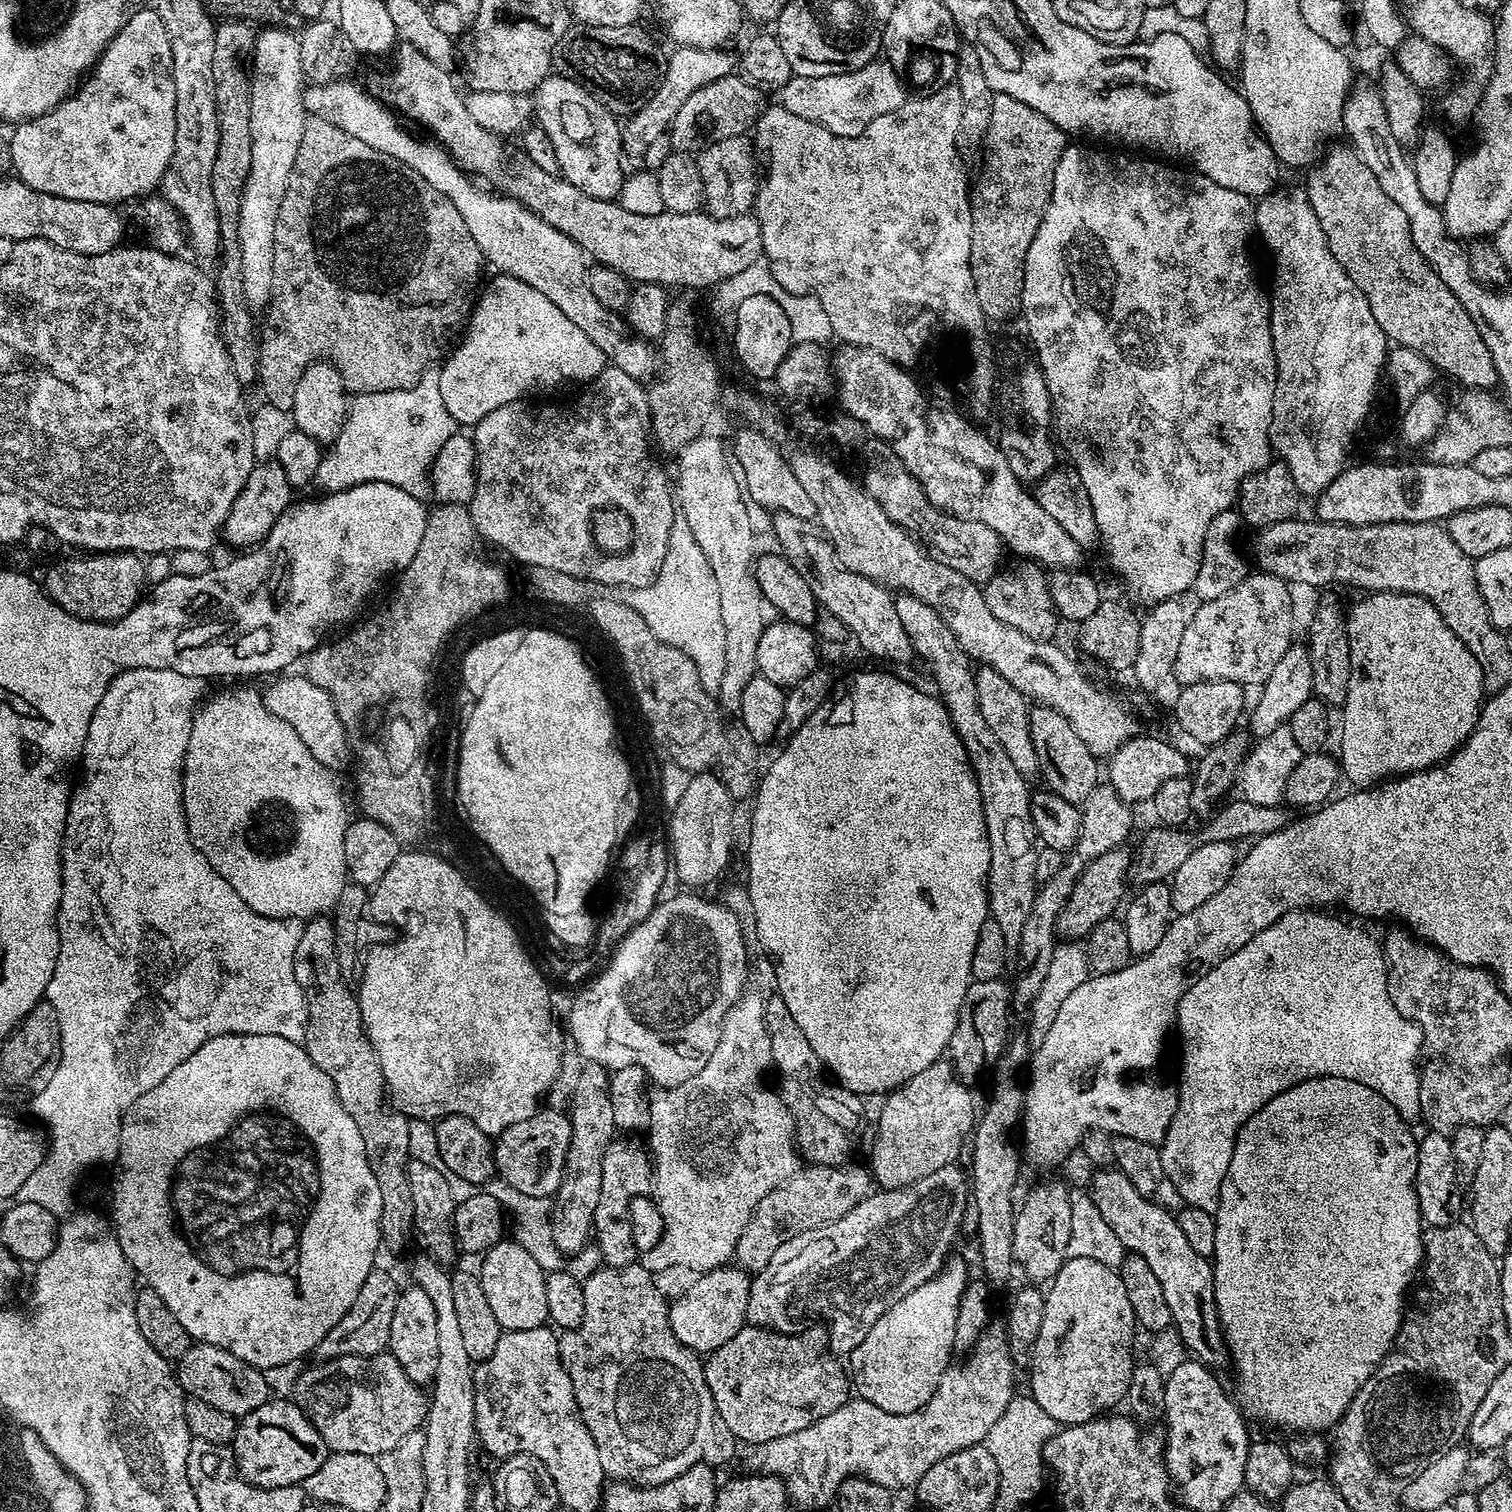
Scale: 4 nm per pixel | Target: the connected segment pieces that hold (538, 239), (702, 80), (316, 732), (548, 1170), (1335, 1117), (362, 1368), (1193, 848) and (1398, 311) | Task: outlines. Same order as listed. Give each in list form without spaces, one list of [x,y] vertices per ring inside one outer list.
[[[346,79],[309,87],[304,93],[305,109],[313,117],[329,120],[334,126],[346,130],[346,134],[354,134],[354,138],[366,142],[366,146],[374,146],[374,150],[390,154],[390,158],[402,162],[407,168],[413,168],[421,178],[430,182],[430,186],[434,186],[434,190],[446,194],[446,198],[458,206],[458,214],[462,214],[485,261],[491,267],[493,264],[497,273],[518,278],[526,282],[526,286],[534,286],[538,294],[546,294],[546,298],[550,298],[550,302],[554,302],[554,306],[558,306],[558,310],[562,310],[562,314],[566,314],[566,318],[570,318],[570,322],[574,322],[574,326],[578,326],[578,330],[582,330],[586,338],[590,338],[590,342],[594,342],[594,346],[604,352],[611,367],[626,370],[630,378],[641,382],[647,381],[652,371],[657,371],[658,356],[653,345],[647,339],[633,334],[617,313],[606,310],[602,302],[594,298],[594,290],[590,290],[588,281],[589,265],[584,264],[585,253],[575,240],[562,234],[562,230],[550,226],[550,222],[517,200],[481,186],[455,163],[447,149],[431,139],[419,140],[411,136],[396,121],[398,116],[392,108],[377,99],[371,91],[363,92],[358,85]]]
[[[727,47],[723,48],[685,48],[675,49],[673,56],[667,57],[664,65],[664,77],[658,86],[658,90],[644,101],[642,110],[632,113],[627,117],[622,128],[622,148],[625,153],[632,156],[640,156],[660,135],[669,131],[672,119],[682,110],[682,104],[690,94],[696,90],[702,90],[702,86],[710,86],[722,78],[733,75],[738,68],[738,60],[728,53]]]
[[[284,674],[273,679],[276,681],[268,689],[263,689],[266,710],[270,710],[274,718],[282,718],[282,722],[288,723],[293,728],[294,734],[298,734],[298,738],[306,742],[306,750],[310,750],[310,754],[314,754],[314,758],[322,762],[322,766],[339,770],[344,763],[349,763],[350,749],[344,727],[338,718],[338,710],[330,694],[326,694],[322,686],[314,686],[314,682],[310,682],[303,674],[288,675],[292,674]]]
[[[550,1107],[538,1110],[526,1122],[514,1122],[514,1126],[501,1132],[494,1140],[496,1168],[501,1181],[522,1194],[555,1197],[564,1177],[566,1160],[572,1138],[572,1118],[567,1111]]]
[[[1333,1076],[1304,1080],[1286,1092],[1279,1092],[1241,1126],[1226,1178],[1220,1187],[1220,1198],[1216,1201],[1214,1252],[1210,1259],[1220,1329],[1228,1343],[1231,1367],[1236,1367],[1234,1399],[1245,1417],[1269,1420],[1280,1428],[1289,1428],[1292,1434],[1327,1433],[1327,1428],[1335,1429],[1339,1425],[1358,1390],[1392,1351],[1406,1308],[1404,1295],[1412,1279],[1415,1276],[1417,1279],[1424,1259],[1422,1221],[1416,1201],[1418,1140],[1415,1135],[1412,1137],[1408,1128],[1411,1127],[1377,1092],[1364,1084]]]
[[[387,1351],[376,1356],[343,1356],[313,1365],[297,1378],[294,1402],[307,1414],[332,1452],[357,1452],[379,1458],[394,1450],[402,1438],[417,1431],[427,1421],[430,1400],[425,1389],[414,1383]]]
[[[1243,798],[1235,799],[1232,802],[1227,801],[1222,806],[1225,807],[1220,809],[1206,826],[1194,832],[1190,831],[1190,828],[1165,828],[1163,826],[1150,829],[1133,851],[1129,879],[1134,884],[1136,882],[1138,886],[1167,881],[1208,843],[1224,841],[1234,844],[1242,838],[1254,840],[1261,836],[1269,836],[1270,833],[1276,833],[1290,822],[1290,817],[1282,810],[1283,807],[1254,806],[1252,802],[1246,802]]]
[[[1353,147],[1327,152],[1328,149],[1307,173],[1308,201],[1314,206],[1314,214],[1318,214],[1334,258],[1362,290],[1374,322],[1382,326],[1393,345],[1422,354],[1437,373],[1453,376],[1465,384],[1465,389],[1495,389],[1498,377],[1494,358],[1482,334],[1478,334],[1478,326],[1466,314],[1466,306],[1454,298],[1446,282],[1418,254],[1418,246],[1410,238],[1406,213],[1378,186],[1378,178],[1370,174]]]

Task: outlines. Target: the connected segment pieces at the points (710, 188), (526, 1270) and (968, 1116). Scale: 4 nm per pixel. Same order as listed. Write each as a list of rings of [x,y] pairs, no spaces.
[[[747,135],[722,138],[722,142],[714,142],[698,153],[708,215],[714,218],[734,218],[753,211],[758,191],[755,154],[753,141]]]
[[[505,1238],[483,1253],[481,1260],[484,1261],[478,1267],[478,1275],[482,1290],[490,1301],[494,1318],[498,1318],[504,1332],[534,1330],[549,1323],[544,1281],[546,1273],[522,1245],[517,1244],[515,1239]]]
[[[941,1058],[926,1066],[922,1074],[914,1074],[914,1078],[887,1093],[888,1101],[882,1116],[874,1124],[876,1141],[872,1144],[870,1171],[875,1183],[881,1189],[904,1188],[926,1178],[926,1174],[934,1174],[934,1170],[942,1170],[942,1166],[953,1163],[963,1148],[965,1151],[978,1119],[978,1108],[972,1105],[972,1092],[969,1085],[960,1081],[951,1063]]]

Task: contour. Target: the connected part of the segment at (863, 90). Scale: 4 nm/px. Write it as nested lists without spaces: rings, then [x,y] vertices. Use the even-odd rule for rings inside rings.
[[[883,58],[872,60],[862,66],[862,70],[846,74],[830,74],[826,78],[793,76],[784,88],[779,89],[779,103],[790,110],[790,114],[821,124],[836,136],[857,136],[866,125],[874,122],[874,118],[882,118],[882,114],[890,114],[904,105],[906,93],[900,76],[901,73]]]

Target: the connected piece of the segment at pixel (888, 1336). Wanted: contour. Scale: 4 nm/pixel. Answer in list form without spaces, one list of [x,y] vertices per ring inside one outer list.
[[[952,1258],[937,1272],[936,1277],[890,1305],[854,1353],[856,1376],[860,1379],[859,1399],[874,1402],[874,1406],[882,1406],[882,1410],[890,1414],[910,1414],[923,1408],[934,1394],[942,1374],[949,1368],[951,1360],[948,1359],[953,1359],[954,1326],[958,1322],[960,1299],[969,1283],[967,1266]]]

